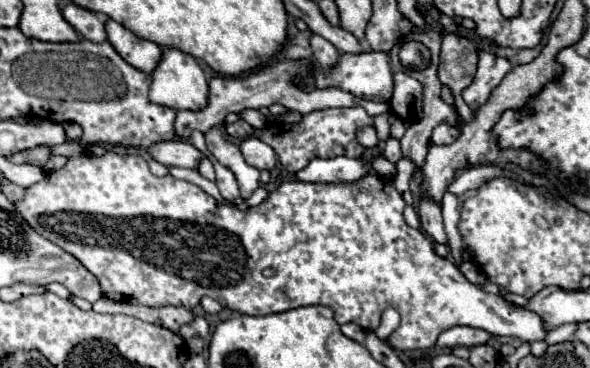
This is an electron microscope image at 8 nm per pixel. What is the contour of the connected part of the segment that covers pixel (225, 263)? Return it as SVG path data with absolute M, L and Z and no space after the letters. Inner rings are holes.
M106 151L102 157L96 155L80 155L80 157L70 157L68 163L58 169L48 173L40 183L32 185L26 189L24 201L16 203L16 209L22 213L22 217L30 223L30 227L34 227L40 235L44 235L46 239L50 239L52 243L56 243L58 247L62 247L64 251L72 253L100 283L102 295L108 299L118 299L118 301L126 301L126 297L134 299L140 305L146 307L164 307L164 305L176 305L176 307L186 307L190 311L196 311L202 297L212 297L216 301L220 301L224 307L232 309L234 313L242 313L242 315L270 315L270 313L280 313L280 311L288 311L288 309L296 309L302 305L326 305L334 311L334 319L336 323L358 323L362 329L378 329L382 313L386 307L394 307L400 313L400 325L398 329L388 337L388 343L398 349L398 351L422 351L422 349L430 349L436 345L436 339L440 333L444 333L450 327L456 325L468 325L468 327L478 327L484 329L492 335L500 335L500 337L518 337L522 341L544 341L546 339L546 325L544 319L540 315L536 315L534 311L528 311L526 307L520 307L508 299L504 299L502 295L492 295L486 293L482 287L470 283L458 269L456 263L452 263L450 259L444 259L440 255L436 255L432 241L428 235L424 235L420 229L412 229L406 225L404 221L404 199L398 195L398 191L394 189L394 185L390 181L382 181L378 175L366 175L364 179L356 181L356 183L340 183L340 185L320 185L320 183L302 183L302 181L286 181L282 183L278 189L270 191L268 197L256 205L256 207L248 207L246 211L234 207L234 205L226 205L226 203L218 203L214 197L210 197L208 193L204 193L198 185L182 181L182 179L174 179L172 175L164 175L164 177L156 177L150 169L148 163L140 157L140 155L128 155L128 157L120 157L116 153ZM266 267L272 267L276 271L274 277L264 277L262 271Z

